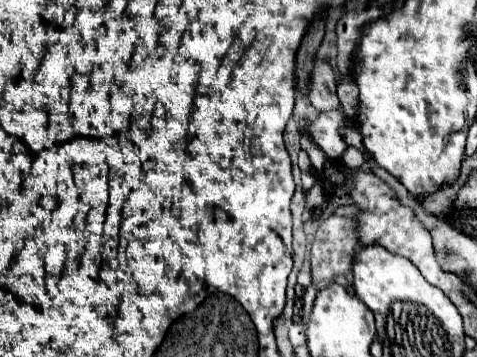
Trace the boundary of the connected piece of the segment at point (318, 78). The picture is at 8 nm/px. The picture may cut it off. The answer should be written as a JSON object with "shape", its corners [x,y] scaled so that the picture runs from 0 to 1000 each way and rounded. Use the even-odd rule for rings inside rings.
{"shape":[[[671,160],[658,165],[658,204],[650,210],[650,249],[646,249],[650,289],[671,311],[696,311],[709,305],[709,272],[704,272],[704,216],[688,171],[675,171]]]}

